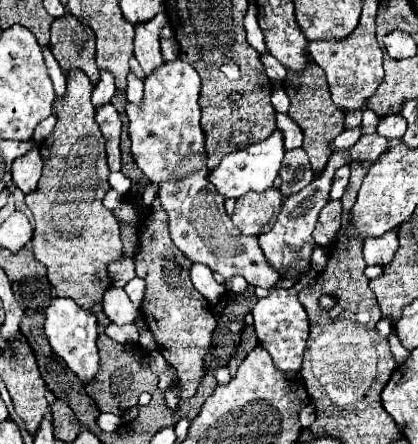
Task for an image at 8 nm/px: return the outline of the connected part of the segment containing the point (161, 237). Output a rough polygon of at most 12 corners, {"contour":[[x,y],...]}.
{"contour":[[153,203],[141,227],[141,315],[177,369],[181,399],[205,373],[215,317]]}

